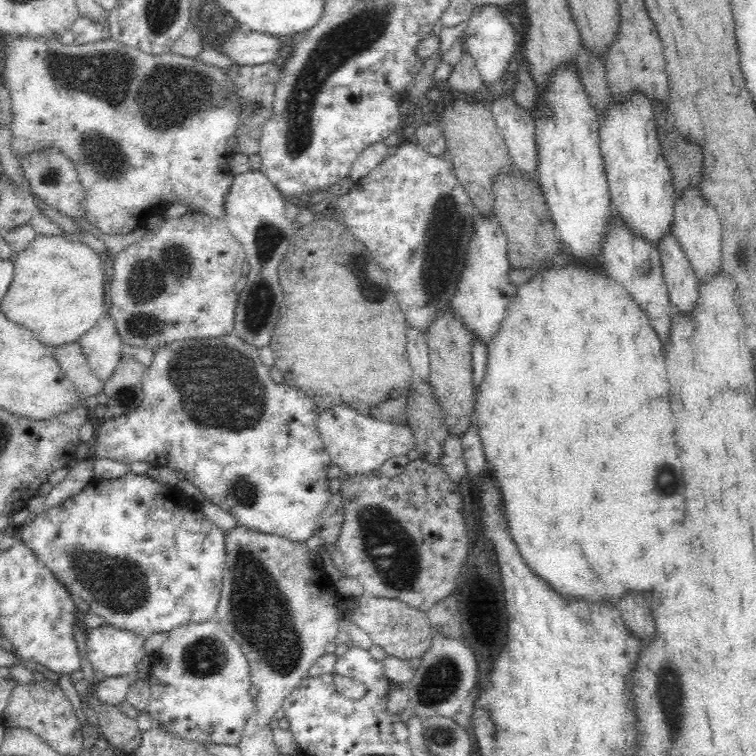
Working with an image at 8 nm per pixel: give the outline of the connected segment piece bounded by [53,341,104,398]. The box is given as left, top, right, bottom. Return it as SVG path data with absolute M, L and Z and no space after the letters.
M80 342L54 347L53 356L62 368L62 373L84 398L102 394L104 381L91 371L86 355L82 353Z

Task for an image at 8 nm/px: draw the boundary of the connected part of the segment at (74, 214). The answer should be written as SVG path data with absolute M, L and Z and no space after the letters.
M46 145L37 151L28 153L21 158L21 167L28 184L30 184L31 192L38 196L42 203L76 221L76 223L85 218L86 212L81 208L84 190L78 180L76 164L70 162L58 147Z

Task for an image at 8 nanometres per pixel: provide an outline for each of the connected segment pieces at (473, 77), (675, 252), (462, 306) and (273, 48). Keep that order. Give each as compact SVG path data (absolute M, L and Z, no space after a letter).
M462 52L458 63L453 66L448 79L448 86L466 94L472 99L480 100L479 92L483 89L481 74L476 68L474 59L468 52Z
M674 232L663 237L657 248L672 308L679 314L690 314L698 298L699 284L692 264L676 240Z
M477 212L475 234L468 246L464 269L450 306L456 320L461 320L462 324L487 346L494 339L494 334L498 332L506 316L506 308L512 296L516 294L516 287L508 277L511 264L508 260L507 243L508 240L501 230L495 212L488 217Z
M240 28L232 32L228 38L222 40L222 52L226 52L234 64L240 66L256 66L256 64L266 64L275 62L280 52L280 40L274 36L258 34L250 31L242 32Z

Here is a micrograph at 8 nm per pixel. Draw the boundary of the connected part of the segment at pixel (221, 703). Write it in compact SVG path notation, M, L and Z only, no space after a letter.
M213 619L182 624L166 634L167 639L159 650L153 652L148 678L152 700L146 712L157 725L169 728L182 739L239 746L246 722L255 713L255 700L250 695L250 667L242 649Z

